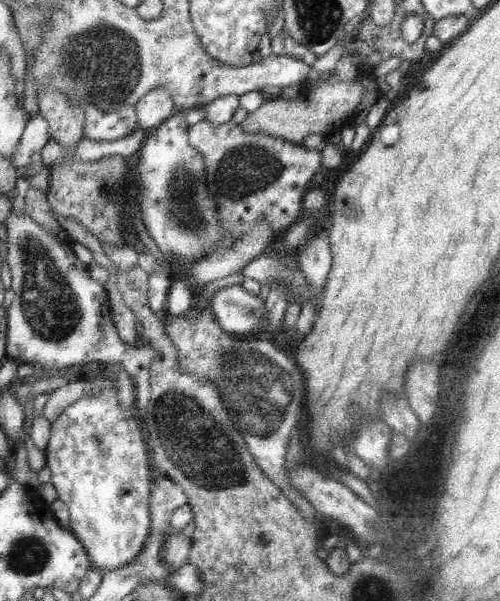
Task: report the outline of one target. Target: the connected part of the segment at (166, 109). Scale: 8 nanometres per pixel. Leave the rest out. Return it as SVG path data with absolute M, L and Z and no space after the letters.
M163 87L149 91L134 106L137 127L146 131L159 127L175 112L173 98Z

